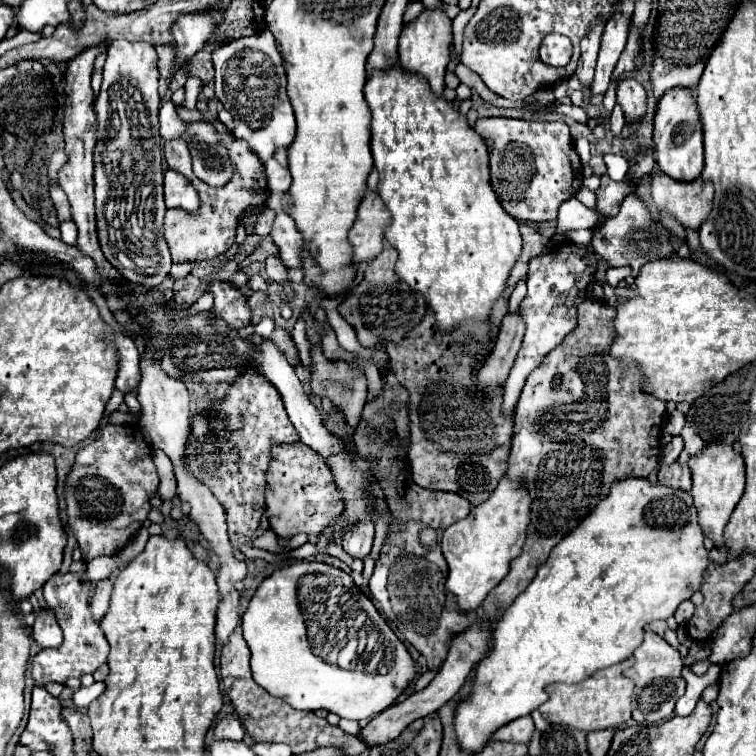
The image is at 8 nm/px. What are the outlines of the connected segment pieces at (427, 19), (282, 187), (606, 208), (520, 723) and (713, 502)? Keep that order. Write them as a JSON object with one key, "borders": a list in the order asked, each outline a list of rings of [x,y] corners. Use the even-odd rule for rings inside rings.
{"borders":[[[[443,7],[423,9],[423,13],[419,13],[401,31],[401,37],[399,37],[399,63],[407,71],[421,73],[429,81],[433,93],[441,95],[443,89],[445,89],[445,81],[443,81],[445,69],[447,69],[447,63],[451,61],[451,45],[453,45],[451,19],[443,11]]],[[[271,157],[265,163],[265,171],[267,171],[267,183],[271,191],[287,191],[291,187],[291,173],[287,167],[279,165],[275,157]]],[[[609,175],[601,177],[601,187],[597,191],[597,211],[605,217],[613,217],[619,213],[621,201],[635,191],[635,183],[631,185],[629,181],[613,181]]],[[[527,715],[527,717],[519,717],[503,727],[499,727],[493,737],[499,739],[499,741],[511,741],[511,743],[529,743],[531,741],[531,735],[535,731],[535,725],[533,725],[533,719]]],[[[711,443],[703,447],[697,455],[691,455],[687,465],[693,473],[691,493],[699,513],[699,525],[703,533],[715,543],[715,547],[723,547],[723,529],[729,523],[729,517],[745,491],[745,461],[741,455],[741,447],[737,443]]]]}

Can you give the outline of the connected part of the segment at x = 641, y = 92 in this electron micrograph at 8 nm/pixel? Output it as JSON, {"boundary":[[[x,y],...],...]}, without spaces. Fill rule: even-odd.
{"boundary":[[[627,77],[627,79],[619,81],[617,103],[621,105],[627,123],[641,121],[645,117],[645,113],[647,113],[647,95],[645,95],[645,89],[635,79]]]}

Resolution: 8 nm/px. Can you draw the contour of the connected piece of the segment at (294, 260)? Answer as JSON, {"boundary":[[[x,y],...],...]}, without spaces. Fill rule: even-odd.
{"boundary":[[[271,193],[269,195],[267,207],[277,213],[275,223],[273,223],[273,231],[269,237],[279,247],[279,251],[281,251],[279,259],[283,261],[283,265],[287,269],[291,269],[291,267],[301,267],[301,245],[303,243],[301,243],[299,231],[295,229],[295,221],[291,221],[291,217],[281,207],[285,197],[287,197],[285,193]]]}

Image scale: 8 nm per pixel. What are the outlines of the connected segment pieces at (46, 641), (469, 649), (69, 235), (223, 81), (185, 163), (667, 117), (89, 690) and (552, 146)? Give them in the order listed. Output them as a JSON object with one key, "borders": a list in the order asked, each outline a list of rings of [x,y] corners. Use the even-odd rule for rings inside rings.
{"borders":[[[[41,609],[35,617],[35,623],[31,627],[31,633],[33,633],[33,639],[43,647],[43,649],[49,649],[49,647],[59,647],[59,643],[63,641],[63,633],[61,633],[61,627],[57,623],[57,619],[47,611],[47,609]]],[[[479,621],[465,633],[461,633],[459,637],[453,639],[451,643],[451,649],[449,649],[449,655],[447,655],[447,661],[445,665],[441,667],[441,671],[435,675],[435,679],[419,693],[413,693],[411,697],[407,697],[405,701],[399,701],[395,705],[391,705],[389,709],[385,709],[383,713],[375,715],[365,727],[363,727],[363,739],[367,743],[367,747],[373,747],[373,745],[383,745],[383,743],[389,743],[393,739],[397,739],[407,727],[411,721],[419,719],[419,717],[427,717],[431,713],[435,713],[441,705],[445,705],[447,701],[451,701],[451,697],[463,687],[469,671],[473,669],[473,665],[487,653],[487,645],[489,645],[489,635],[491,631],[485,629],[485,627],[479,627]],[[461,645],[467,645],[465,649]]],[[[63,221],[59,225],[59,229],[61,229],[61,241],[73,245],[75,239],[77,239],[77,227],[75,227],[75,223],[73,221]]],[[[269,29],[251,37],[227,39],[213,55],[215,97],[235,119],[235,137],[245,139],[259,159],[267,161],[277,147],[289,147],[295,139],[295,115],[285,93],[285,69],[277,41]]],[[[181,141],[165,143],[165,145],[163,145],[163,151],[165,151],[165,159],[167,159],[167,163],[169,163],[171,169],[183,173],[185,177],[193,177],[191,157],[189,157],[189,153],[187,153],[185,143],[181,143]]],[[[669,89],[655,111],[655,161],[661,173],[677,181],[693,181],[703,171],[703,123],[699,121],[699,107],[693,89]]],[[[93,683],[91,687],[81,687],[79,691],[75,691],[73,695],[73,703],[79,711],[85,711],[89,707],[91,701],[95,701],[105,689],[105,683]]],[[[503,117],[477,119],[475,131],[487,141],[491,153],[491,185],[503,209],[517,221],[551,221],[557,219],[557,209],[563,201],[571,199],[583,183],[583,163],[573,149],[573,139],[567,123],[563,121],[519,121]]]]}

